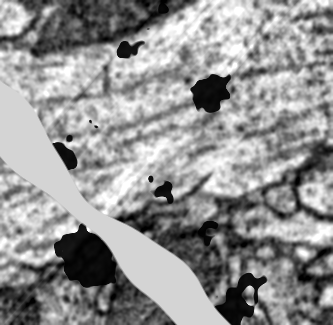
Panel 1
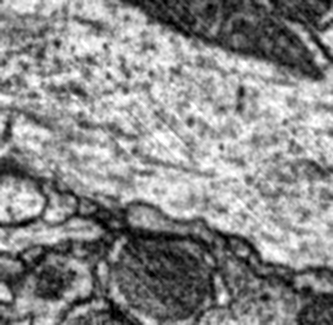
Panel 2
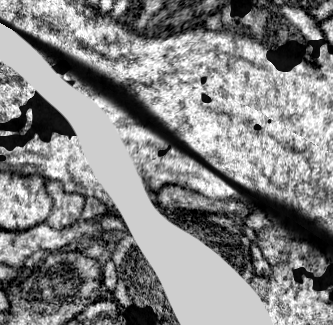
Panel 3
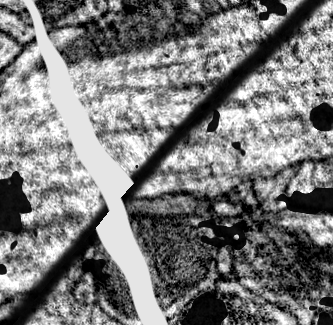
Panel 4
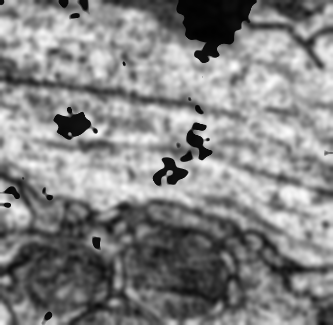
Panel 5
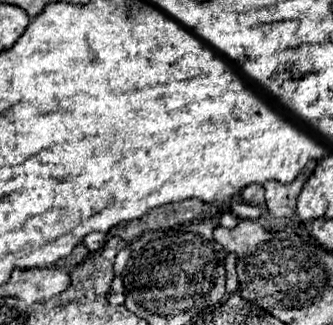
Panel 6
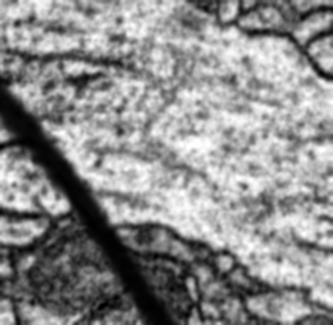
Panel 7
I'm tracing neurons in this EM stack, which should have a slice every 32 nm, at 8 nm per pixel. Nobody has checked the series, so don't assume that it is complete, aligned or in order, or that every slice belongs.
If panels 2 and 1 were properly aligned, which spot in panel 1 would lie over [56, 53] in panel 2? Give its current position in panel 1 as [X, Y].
[295, 32]

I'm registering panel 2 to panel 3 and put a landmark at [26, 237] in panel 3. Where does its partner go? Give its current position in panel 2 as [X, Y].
[23, 232]

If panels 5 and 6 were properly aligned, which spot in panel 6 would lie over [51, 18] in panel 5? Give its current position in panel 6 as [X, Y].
[262, 22]

